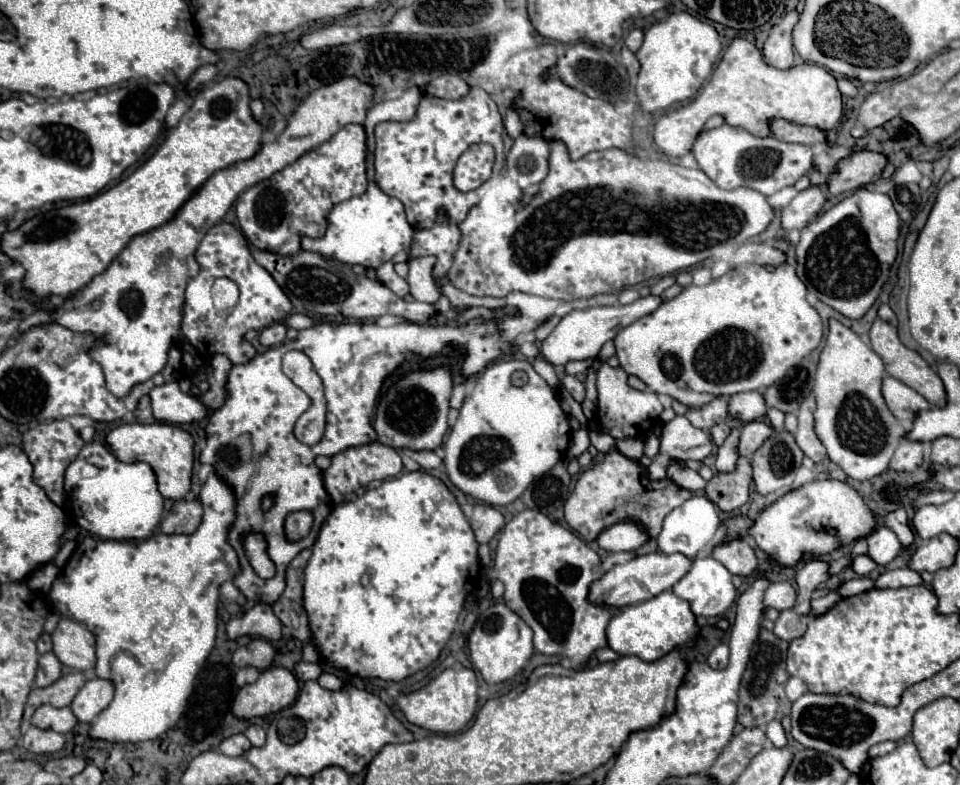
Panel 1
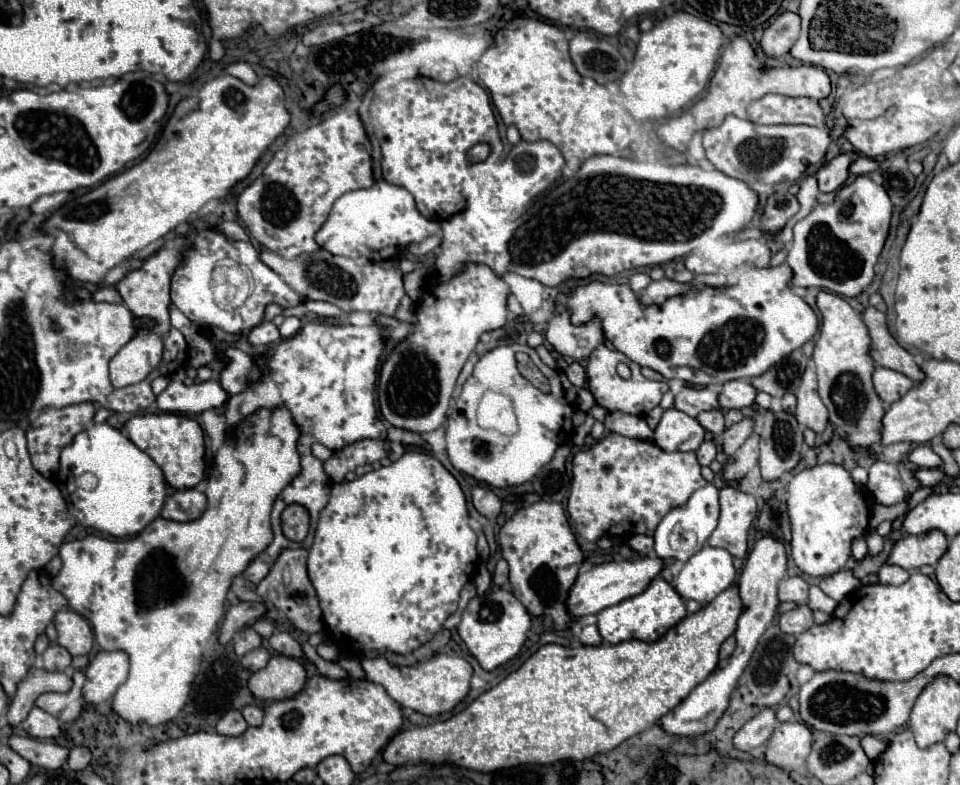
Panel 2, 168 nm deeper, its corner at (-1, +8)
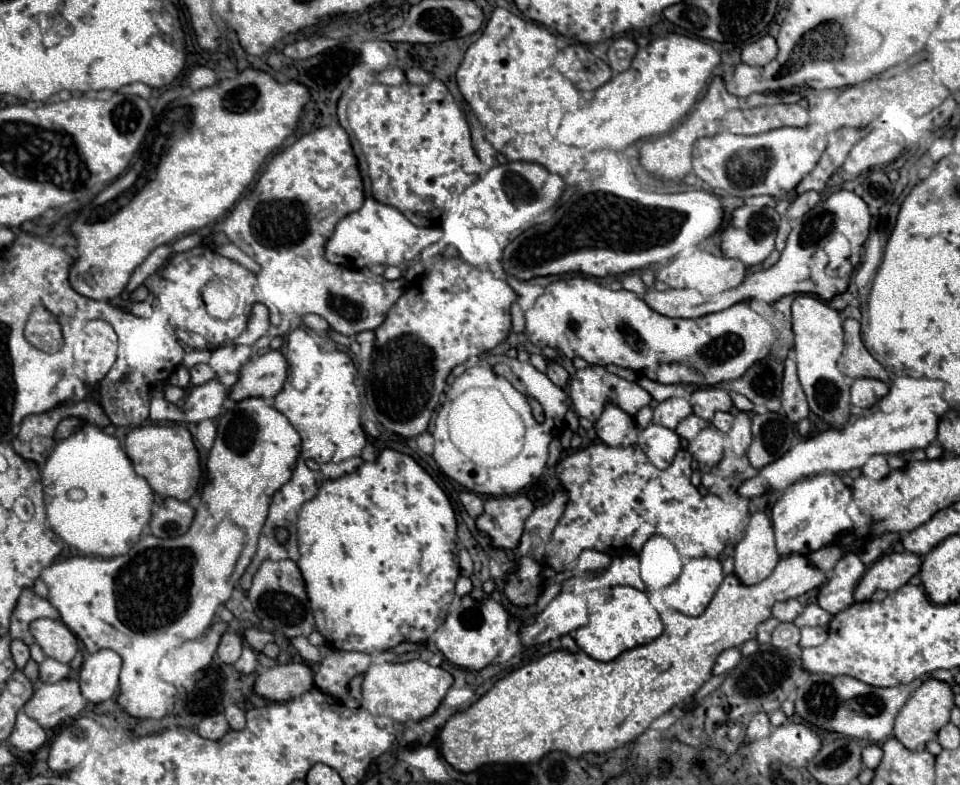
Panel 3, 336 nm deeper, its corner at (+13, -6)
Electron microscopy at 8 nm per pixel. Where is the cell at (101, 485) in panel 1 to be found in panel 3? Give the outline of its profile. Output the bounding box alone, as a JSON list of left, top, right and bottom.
[41,425,155,557]

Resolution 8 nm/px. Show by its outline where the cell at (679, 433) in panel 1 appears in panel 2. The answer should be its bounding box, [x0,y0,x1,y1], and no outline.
[655,409,705,451]

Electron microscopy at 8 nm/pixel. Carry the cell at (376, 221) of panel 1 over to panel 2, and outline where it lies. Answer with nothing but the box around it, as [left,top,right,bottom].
[315,179,441,261]

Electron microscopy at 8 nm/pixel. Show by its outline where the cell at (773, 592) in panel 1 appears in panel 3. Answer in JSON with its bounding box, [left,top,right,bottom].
[771,599,803,621]

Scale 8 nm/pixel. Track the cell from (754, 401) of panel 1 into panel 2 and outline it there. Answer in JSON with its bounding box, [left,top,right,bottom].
[719,379,757,409]

